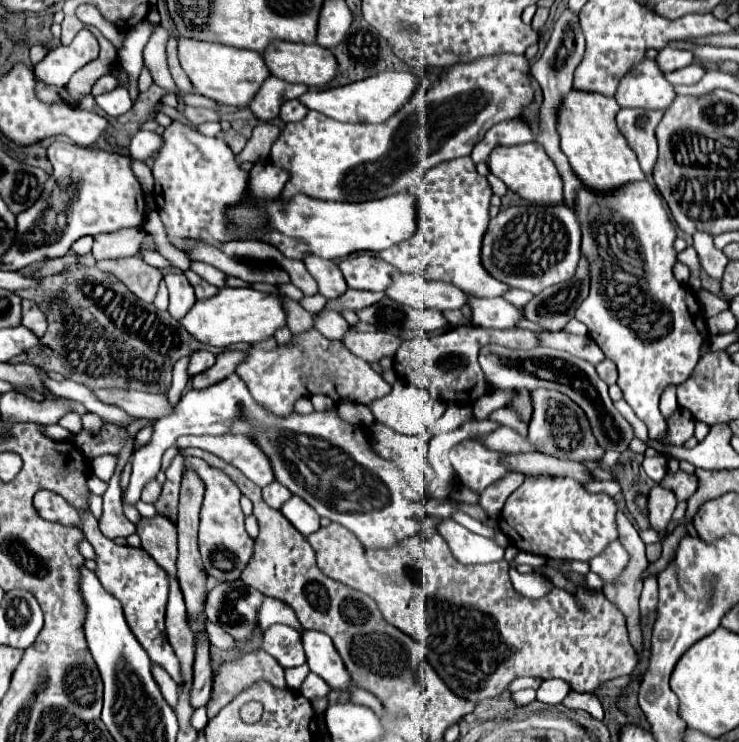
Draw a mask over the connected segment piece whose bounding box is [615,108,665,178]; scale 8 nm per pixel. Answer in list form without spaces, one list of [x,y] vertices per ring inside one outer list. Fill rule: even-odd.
[[[621,108],[617,114],[617,128],[625,136],[627,144],[639,158],[641,170],[651,178],[657,160],[657,140],[655,128],[665,112],[651,112],[641,108]]]

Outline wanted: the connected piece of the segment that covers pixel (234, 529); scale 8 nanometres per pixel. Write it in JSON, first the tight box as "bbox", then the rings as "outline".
{"bbox":[187,458,253,582],"outline":[[[187,458],[187,462],[191,470],[195,470],[203,478],[207,488],[203,508],[201,508],[201,524],[199,524],[199,552],[203,556],[205,570],[221,582],[233,582],[241,576],[253,552],[253,540],[249,538],[243,526],[245,516],[239,506],[241,492],[233,480],[229,480],[221,470],[211,468],[201,458]]]}

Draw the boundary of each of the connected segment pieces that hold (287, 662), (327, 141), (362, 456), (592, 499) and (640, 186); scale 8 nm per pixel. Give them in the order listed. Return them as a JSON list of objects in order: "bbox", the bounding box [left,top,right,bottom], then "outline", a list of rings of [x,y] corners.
[{"bbox":[261,624,305,668],"outline":[[[287,624],[269,626],[263,632],[261,648],[269,652],[283,668],[295,668],[305,664],[301,634],[293,626],[287,626]]]},{"bbox":[269,54,533,200],"outline":[[[503,54],[485,56],[473,62],[459,62],[439,76],[439,84],[435,84],[435,88],[417,88],[411,96],[411,102],[407,102],[409,106],[403,106],[399,112],[395,112],[395,116],[391,116],[391,120],[385,120],[383,124],[345,124],[309,110],[301,122],[287,124],[283,128],[283,134],[271,148],[269,160],[291,172],[291,180],[281,192],[283,198],[291,198],[301,192],[319,200],[377,200],[415,186],[429,168],[441,164],[443,160],[469,156],[473,146],[491,126],[521,116],[523,108],[533,102],[533,96],[527,56]]]},{"bbox":[123,372,421,548],"outline":[[[235,372],[231,376],[227,376],[225,380],[221,380],[219,384],[213,384],[205,390],[199,390],[199,392],[189,390],[185,396],[181,396],[181,400],[175,406],[175,412],[171,412],[171,416],[163,416],[153,424],[153,436],[151,436],[149,444],[133,454],[133,474],[131,474],[129,488],[123,494],[123,502],[127,502],[127,504],[139,502],[139,494],[141,494],[143,486],[151,478],[155,478],[161,468],[163,452],[169,446],[173,446],[179,436],[183,436],[183,434],[219,436],[219,434],[227,434],[227,432],[233,432],[233,434],[241,432],[241,434],[251,436],[263,448],[263,452],[269,456],[277,482],[281,482],[293,494],[303,498],[319,516],[325,516],[331,522],[337,522],[337,524],[343,524],[345,528],[351,528],[351,532],[361,540],[363,546],[387,548],[387,546],[393,546],[399,540],[409,538],[419,532],[417,520],[419,520],[419,512],[421,512],[421,498],[411,490],[411,486],[403,478],[403,472],[393,462],[379,458],[369,448],[367,434],[365,434],[363,426],[343,422],[337,416],[337,408],[333,408],[331,412],[313,412],[309,416],[301,416],[297,412],[289,414],[285,418],[271,416],[251,398],[245,382]]]},{"bbox":[499,476,617,560],"outline":[[[527,476],[525,482],[521,484],[519,490],[515,490],[501,514],[499,514],[499,524],[501,530],[505,532],[505,536],[509,538],[509,542],[513,546],[517,546],[519,550],[525,552],[533,552],[545,558],[579,558],[579,560],[587,560],[593,558],[606,548],[606,546],[617,540],[617,504],[613,502],[611,496],[607,494],[589,494],[585,492],[585,488],[581,486],[581,482],[565,476],[565,478],[555,478],[555,480],[547,480],[547,478],[533,478]]]},{"bbox":[575,180,709,442],"outline":[[[647,180],[621,186],[617,192],[611,192],[611,196],[595,196],[581,186],[575,214],[583,234],[581,252],[589,260],[591,270],[591,292],[579,306],[575,318],[589,328],[589,336],[603,354],[617,364],[617,384],[623,392],[623,400],[633,408],[637,418],[645,422],[649,438],[659,442],[667,436],[667,424],[659,412],[659,396],[667,386],[683,384],[693,376],[701,358],[701,346],[709,336],[705,316],[701,314],[693,290],[683,288],[673,276],[673,264],[677,262],[677,252],[673,250],[675,226],[671,224],[655,186]]]}]

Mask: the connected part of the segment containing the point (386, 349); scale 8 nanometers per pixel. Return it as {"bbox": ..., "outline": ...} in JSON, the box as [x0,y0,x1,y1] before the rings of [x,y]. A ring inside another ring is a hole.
{"bbox":[343,326,401,362],"outline":[[[349,326],[343,336],[345,346],[365,362],[379,362],[381,358],[393,358],[401,340],[387,332],[357,332],[355,326]]]}

